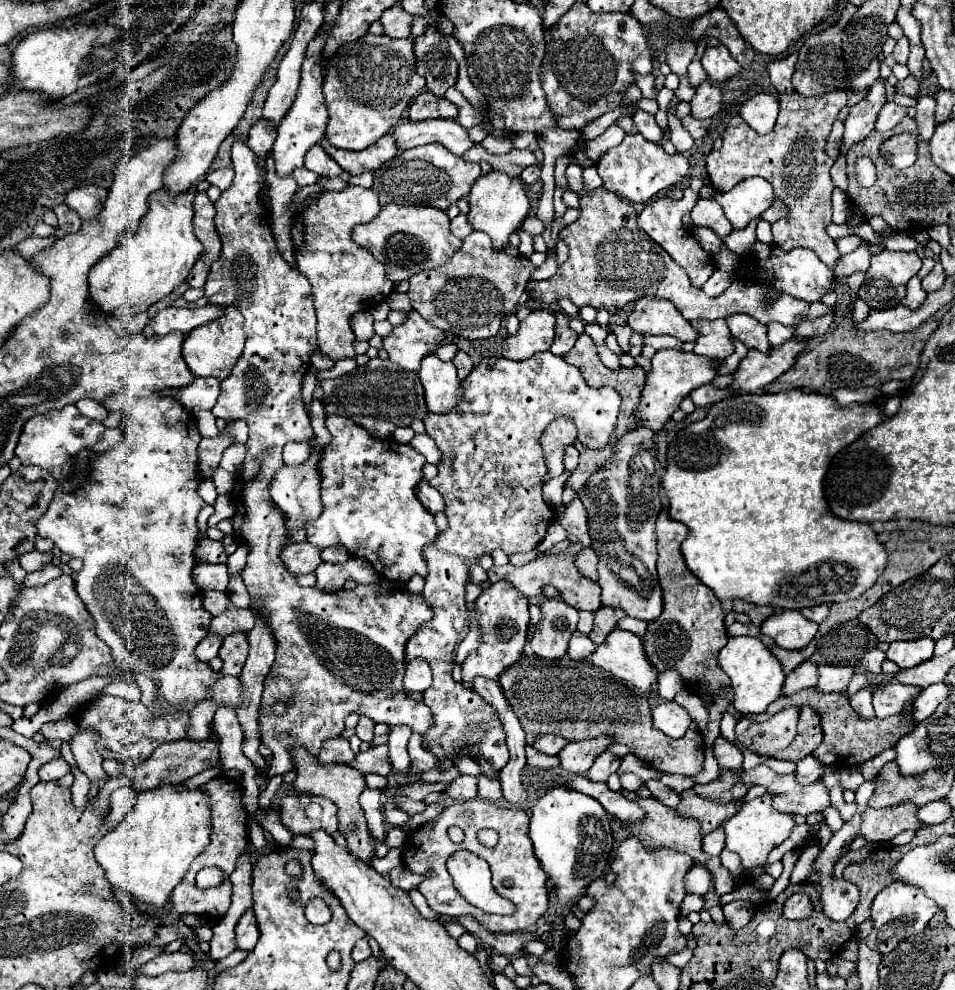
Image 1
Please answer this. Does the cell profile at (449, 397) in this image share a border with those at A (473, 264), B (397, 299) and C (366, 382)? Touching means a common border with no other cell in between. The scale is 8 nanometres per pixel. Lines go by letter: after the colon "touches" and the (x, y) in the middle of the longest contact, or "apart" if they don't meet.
A: apart
B: apart
C: touches (423, 391)

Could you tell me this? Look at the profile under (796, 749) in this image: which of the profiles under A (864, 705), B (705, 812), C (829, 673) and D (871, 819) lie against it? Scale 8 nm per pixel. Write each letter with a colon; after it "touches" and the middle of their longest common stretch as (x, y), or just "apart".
A: apart
B: apart
C: apart
D: apart

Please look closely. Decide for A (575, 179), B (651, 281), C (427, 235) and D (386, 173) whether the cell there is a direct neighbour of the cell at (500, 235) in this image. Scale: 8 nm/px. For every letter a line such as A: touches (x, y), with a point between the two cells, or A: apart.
A: apart
B: apart
C: apart
D: touches (472, 185)

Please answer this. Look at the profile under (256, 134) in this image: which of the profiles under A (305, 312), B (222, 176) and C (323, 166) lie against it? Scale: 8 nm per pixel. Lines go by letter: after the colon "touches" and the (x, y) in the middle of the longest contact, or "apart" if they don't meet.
A: touches (254, 152)
B: apart
C: apart

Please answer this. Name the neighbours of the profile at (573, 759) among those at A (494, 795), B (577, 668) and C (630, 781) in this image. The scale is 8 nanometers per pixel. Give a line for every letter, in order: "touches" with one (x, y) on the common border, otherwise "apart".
A: apart
B: touches (594, 737)
C: apart

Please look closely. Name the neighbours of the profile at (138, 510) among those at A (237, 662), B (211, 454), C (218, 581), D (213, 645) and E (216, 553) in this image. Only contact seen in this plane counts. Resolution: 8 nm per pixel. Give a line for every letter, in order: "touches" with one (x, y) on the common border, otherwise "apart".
A: touches (227, 675)
B: touches (198, 459)
C: touches (193, 578)
D: touches (196, 647)
E: touches (194, 549)

